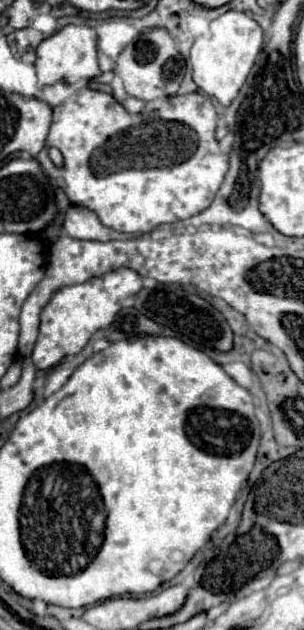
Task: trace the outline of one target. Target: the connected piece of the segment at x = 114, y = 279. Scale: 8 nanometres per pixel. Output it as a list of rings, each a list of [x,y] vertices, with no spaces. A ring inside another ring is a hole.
[[[125,267],[111,270],[103,276],[89,278],[83,284],[59,288],[41,310],[39,336],[35,342],[35,350],[31,354],[33,364],[39,370],[49,370],[55,364],[59,364],[65,356],[81,352],[97,330],[107,328],[115,320],[117,312],[121,310],[121,302],[129,296],[135,296],[141,288],[143,288],[143,278],[131,268]]]

